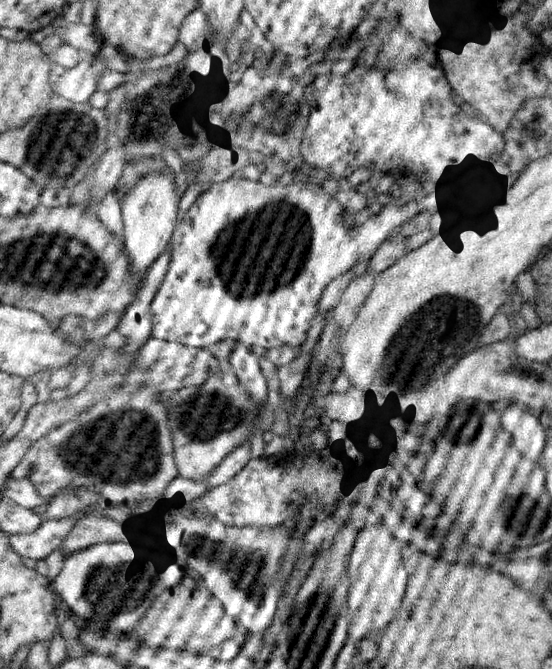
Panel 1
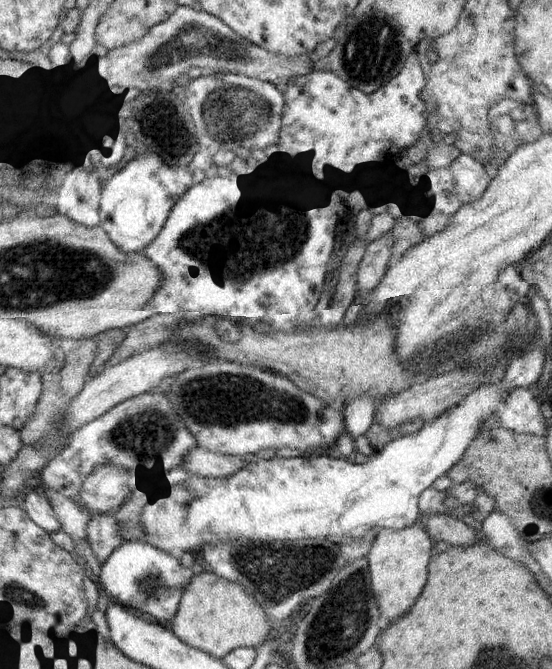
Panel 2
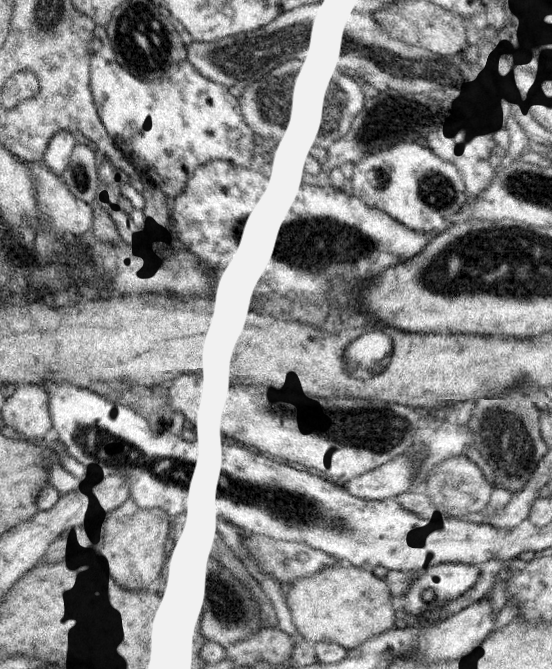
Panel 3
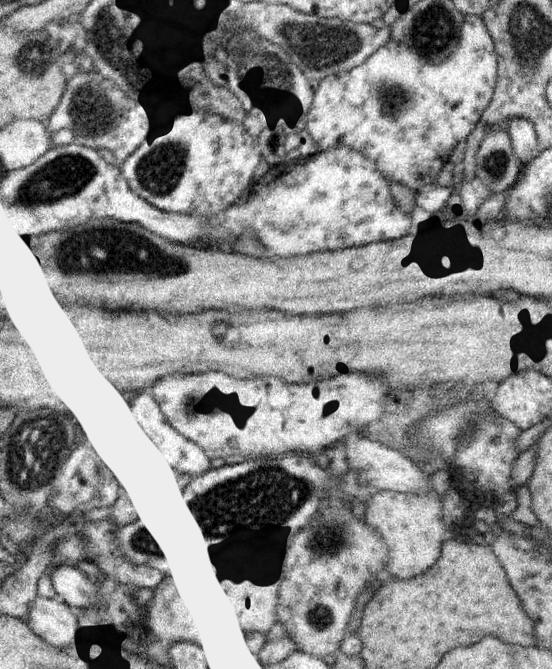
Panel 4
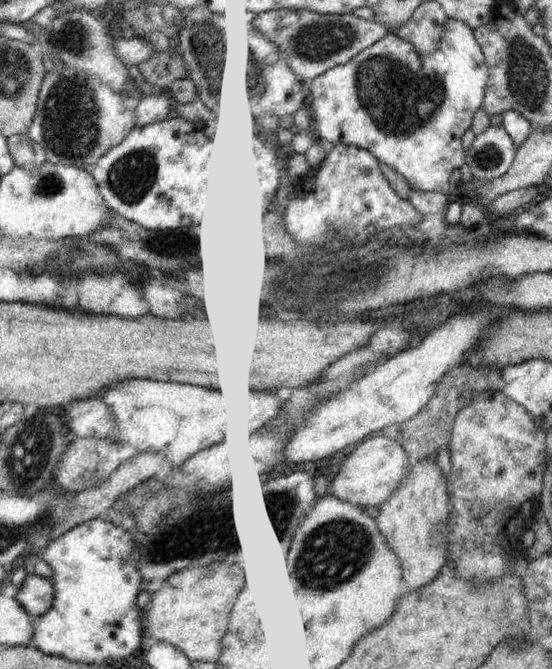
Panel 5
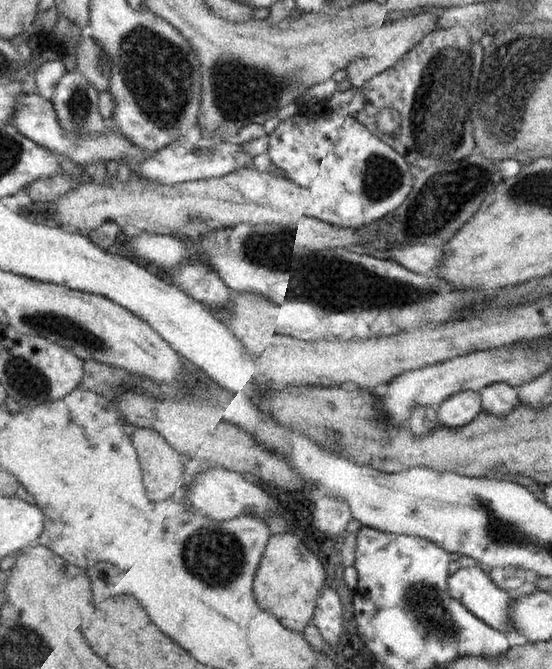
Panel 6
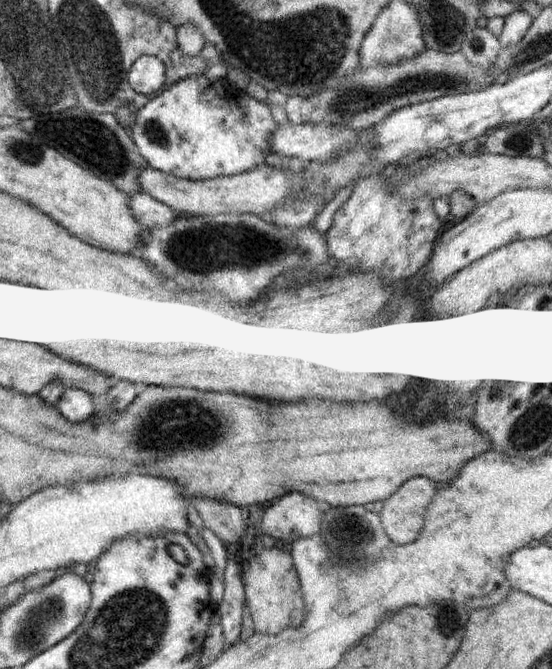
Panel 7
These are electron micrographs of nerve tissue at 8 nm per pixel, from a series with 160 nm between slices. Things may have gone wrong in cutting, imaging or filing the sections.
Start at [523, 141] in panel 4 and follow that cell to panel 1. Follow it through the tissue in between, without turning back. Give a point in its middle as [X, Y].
[249, 267]

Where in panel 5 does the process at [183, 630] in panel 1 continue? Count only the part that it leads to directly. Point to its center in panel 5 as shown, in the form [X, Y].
[189, 611]

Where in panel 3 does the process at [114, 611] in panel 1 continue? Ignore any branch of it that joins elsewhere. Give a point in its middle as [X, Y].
[449, 581]

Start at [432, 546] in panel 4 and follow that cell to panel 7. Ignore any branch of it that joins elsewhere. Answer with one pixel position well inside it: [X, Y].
[404, 515]

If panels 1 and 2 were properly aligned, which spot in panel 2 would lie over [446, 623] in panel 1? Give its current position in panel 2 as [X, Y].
[460, 609]

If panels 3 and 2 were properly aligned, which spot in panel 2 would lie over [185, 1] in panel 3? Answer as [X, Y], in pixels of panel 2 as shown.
[332, 5]

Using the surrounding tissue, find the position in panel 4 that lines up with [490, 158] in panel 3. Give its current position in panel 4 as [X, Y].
[101, 144]

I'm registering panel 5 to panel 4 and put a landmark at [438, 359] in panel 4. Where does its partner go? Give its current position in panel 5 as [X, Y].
[454, 356]

